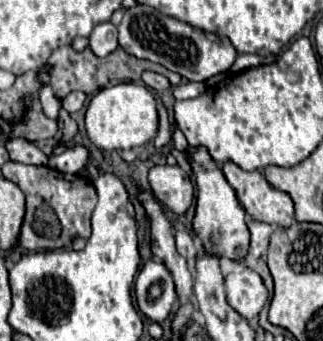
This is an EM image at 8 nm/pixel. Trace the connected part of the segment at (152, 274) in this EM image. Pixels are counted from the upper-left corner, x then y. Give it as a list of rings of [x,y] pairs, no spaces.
[[[147,260],[137,274],[135,294],[139,310],[153,322],[163,322],[177,300],[171,272],[161,260]]]

